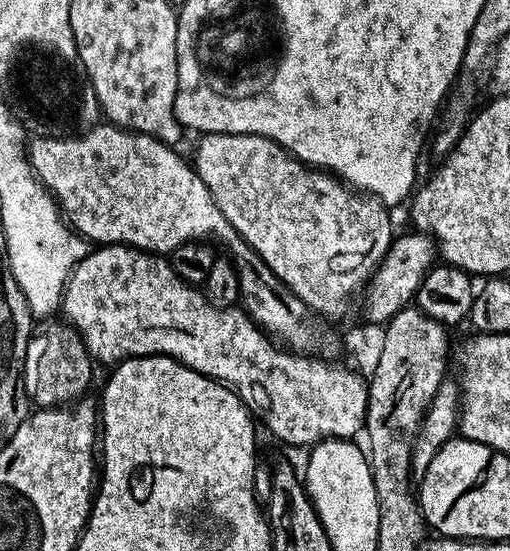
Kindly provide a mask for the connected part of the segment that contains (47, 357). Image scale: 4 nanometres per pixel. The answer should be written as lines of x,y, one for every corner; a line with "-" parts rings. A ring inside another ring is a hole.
46,319
41,322
42,325
33,330
30,335
30,342
26,348
26,358
24,359
24,371
22,372
22,385
26,388
26,396
37,408
52,409
55,407
66,407
79,400
82,393
90,385
90,380
94,377
95,362
90,353
84,347
82,336
74,330
73,325
65,320

